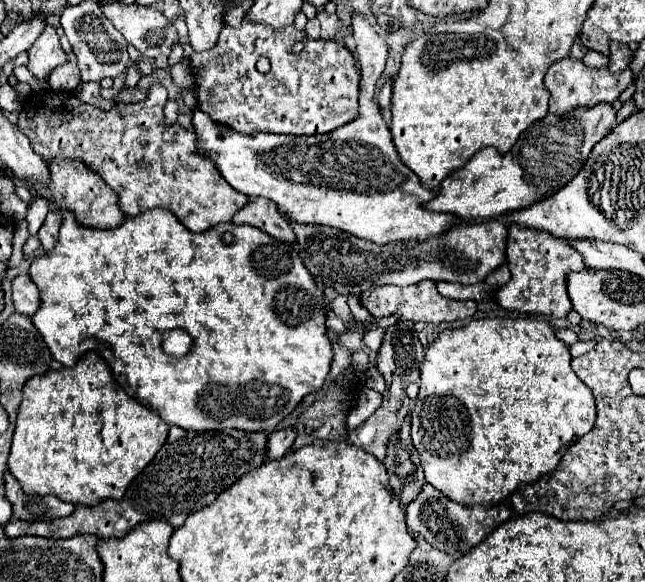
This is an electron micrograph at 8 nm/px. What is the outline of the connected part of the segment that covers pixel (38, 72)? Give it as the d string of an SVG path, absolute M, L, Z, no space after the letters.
M46 26L44 32L38 36L38 40L30 48L30 62L28 68L36 78L46 80L48 74L66 62L66 54L60 46L60 38L56 34L56 28Z

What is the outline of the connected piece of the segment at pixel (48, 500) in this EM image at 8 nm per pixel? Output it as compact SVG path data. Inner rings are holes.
M6 470L4 472L4 486L6 486L6 498L12 504L14 518L36 522L36 520L48 520L48 518L60 518L68 516L72 512L72 504L66 504L54 496L34 496L24 494L18 480Z

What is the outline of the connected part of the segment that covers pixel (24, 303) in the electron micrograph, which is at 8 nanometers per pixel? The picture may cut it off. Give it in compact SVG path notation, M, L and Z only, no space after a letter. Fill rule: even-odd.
M20 274L12 280L12 298L18 314L32 318L40 308L40 292L28 274Z

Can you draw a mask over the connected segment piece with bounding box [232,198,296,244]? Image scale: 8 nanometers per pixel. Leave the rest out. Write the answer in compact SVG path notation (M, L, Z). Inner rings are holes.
M248 198L248 204L244 208L240 208L234 218L234 224L250 224L256 226L260 230L264 230L266 234L270 234L272 238L284 240L294 244L296 236L290 228L290 224L284 220L284 216L280 216L276 204L272 204L270 200L264 198Z

